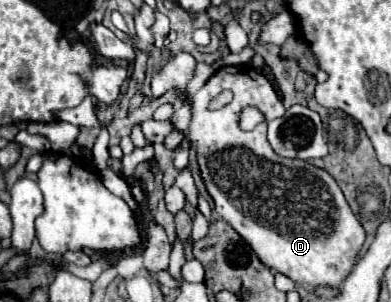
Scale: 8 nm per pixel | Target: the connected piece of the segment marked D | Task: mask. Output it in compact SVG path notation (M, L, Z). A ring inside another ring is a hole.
M223 66L203 84L199 94L195 94L189 102L189 106L193 112L187 132L189 148L195 148L197 152L201 178L221 218L227 220L241 238L247 240L259 260L273 272L289 276L299 286L341 286L355 266L357 254L365 240L365 230L359 224L357 216L351 212L341 188L325 170L303 160L289 160L277 156L269 146L267 122L285 114L285 106L277 96L273 84L263 74L255 72L253 66ZM223 90L233 92L231 104L211 112L207 108L209 102ZM245 106L257 106L265 114L267 122L259 124L251 132L243 132L237 120L241 108Z

